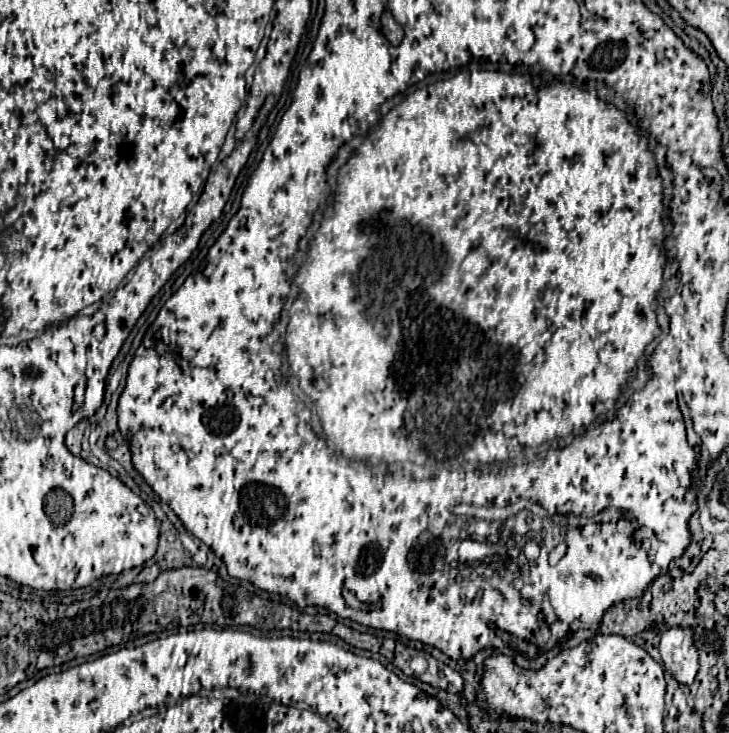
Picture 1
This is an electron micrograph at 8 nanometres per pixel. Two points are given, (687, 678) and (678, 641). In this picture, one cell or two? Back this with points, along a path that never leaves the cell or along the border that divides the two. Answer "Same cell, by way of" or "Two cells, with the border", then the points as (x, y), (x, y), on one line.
Same cell, by way of (670, 666), (668, 643)

